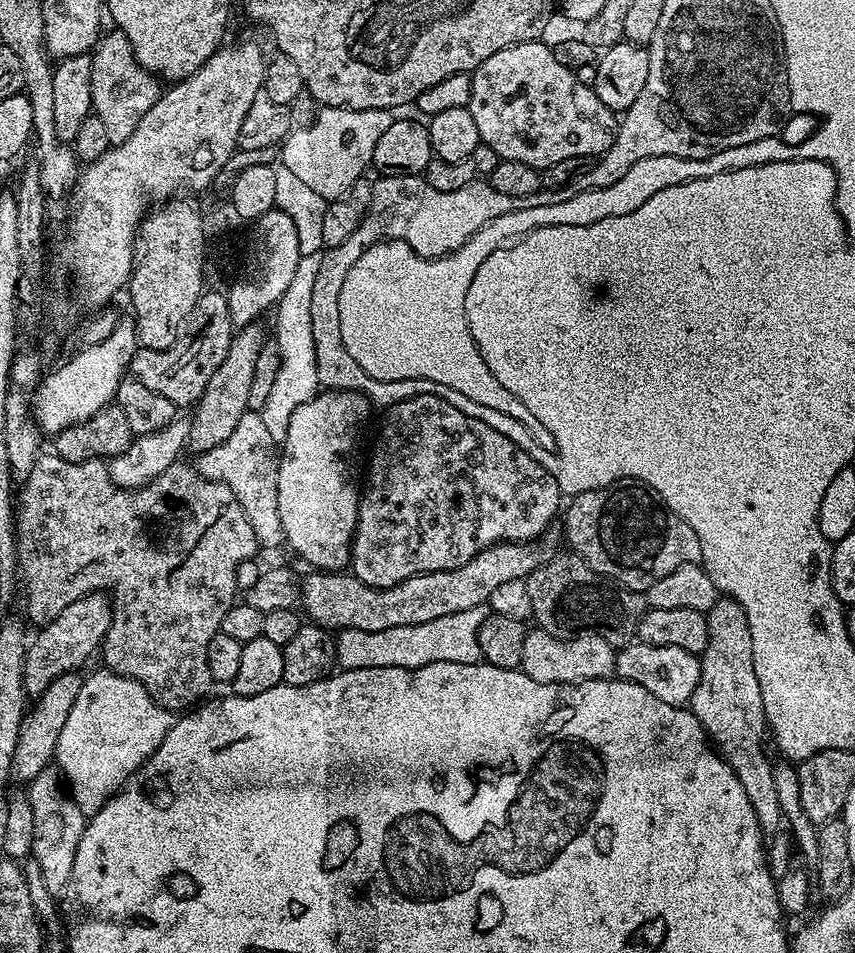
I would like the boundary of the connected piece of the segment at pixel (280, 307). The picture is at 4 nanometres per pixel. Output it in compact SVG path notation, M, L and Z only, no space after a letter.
M320 252L301 256L290 286L286 286L286 294L282 294L280 303L274 309L276 315L274 342L278 346L280 355L278 374L274 374L274 387L271 388L270 395L266 397L266 402L258 411L270 438L274 438L278 446L283 445L286 430L290 430L290 418L293 417L294 410L298 410L302 402L308 402L321 391L318 382L318 364L314 359L314 332L310 323L310 293L314 290L320 257Z

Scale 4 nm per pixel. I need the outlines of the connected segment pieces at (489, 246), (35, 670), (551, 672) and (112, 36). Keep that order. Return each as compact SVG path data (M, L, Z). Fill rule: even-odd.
M767 136L761 140L750 142L746 146L727 148L718 154L710 154L706 158L671 156L670 154L647 156L634 162L634 166L630 166L630 170L626 170L626 174L622 174L622 178L618 178L618 182L610 182L610 186L582 190L578 194L574 194L574 198L566 198L566 202L550 202L550 206L530 206L526 210L510 210L510 214L490 218L490 222L486 222L482 226L482 230L474 233L462 247L445 256L435 258L419 256L410 245L401 240L385 240L372 244L358 258L358 262L354 262L354 266L346 274L346 282L342 282L342 290L338 298L338 318L340 319L342 342L346 346L346 350L350 350L350 358L354 358L354 362L358 362L358 366L362 366L362 370L366 370L366 374L370 374L370 378L429 380L438 382L438 386L450 386L450 390L458 390L458 394L471 398L473 402L478 402L481 406L490 406L501 414L510 414L510 418L514 418L517 422L522 422L522 426L526 426L530 438L534 438L534 442L538 442L538 446L545 454L555 453L554 436L550 434L550 430L546 430L546 426L542 426L542 422L538 422L538 418L534 418L534 414L530 414L530 410L526 410L526 406L522 406L522 402L518 402L518 398L514 398L514 394L510 394L510 390L506 390L506 386L502 386L498 382L498 378L494 378L494 374L490 374L490 366L486 366L486 362L482 362L482 354L470 334L470 326L464 313L466 290L470 290L470 282L474 282L474 274L478 274L482 262L486 258L490 258L490 254L494 254L494 250L511 245L513 241L526 235L527 232L538 231L540 228L586 226L589 222L604 220L608 214L612 217L634 214L634 210L638 210L638 206L642 206L642 202L650 202L650 198L654 198L654 194L658 194L658 190L666 190L670 186L678 186L682 182L710 178L714 174L746 170L754 166L778 162L782 159L783 152L780 151L783 148L784 144L780 138Z
M92 592L88 596L78 598L78 602L70 602L58 618L54 618L48 624L39 629L40 632L31 637L26 654L26 666L24 667L24 691L29 697L41 696L58 678L67 672L75 672L83 669L83 664L92 655L101 651L106 634L112 625L112 602L103 592Z
M533 627L526 634L526 642L522 642L519 671L534 678L534 682L543 684L576 684L580 680L607 680L616 671L616 653L617 649L613 648L610 642L606 642L606 638L598 638L598 634L577 632L575 636L565 638L551 636L549 632Z
M119 30L111 31L105 31L101 35L91 53L90 94L93 113L102 118L102 126L106 126L106 134L114 145L126 142L126 138L134 134L134 126L138 126L142 114L146 114L146 110L150 110L150 106L158 102L162 84L136 61L126 34Z

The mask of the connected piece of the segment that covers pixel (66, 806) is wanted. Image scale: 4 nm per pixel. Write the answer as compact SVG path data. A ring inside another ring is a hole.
M49 766L27 785L26 799L34 816L34 842L31 859L38 862L46 890L54 894L65 891L74 870L74 854L78 854L78 842L84 833L86 814L75 804L62 783L62 776L55 767Z

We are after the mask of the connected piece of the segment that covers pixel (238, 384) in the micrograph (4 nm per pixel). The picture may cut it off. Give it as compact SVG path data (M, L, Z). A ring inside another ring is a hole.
M260 322L248 324L233 335L230 350L226 350L226 358L222 358L222 366L218 366L218 370L214 370L202 398L196 401L194 405L196 414L192 414L190 418L192 425L190 426L190 438L188 439L188 448L191 451L194 450L193 453L199 454L206 450L212 450L219 443L226 442L226 438L230 438L230 434L234 434L234 426L238 426L242 414L249 411L248 403L250 402L250 385L252 379L254 379L254 362L258 362L258 354L262 354L262 346L266 343L262 325L263 323Z

